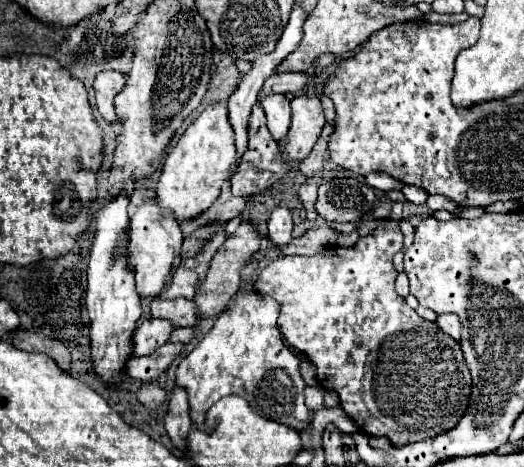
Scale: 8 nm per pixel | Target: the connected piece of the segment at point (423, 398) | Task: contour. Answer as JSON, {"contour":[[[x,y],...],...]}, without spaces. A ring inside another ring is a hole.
{"contour":[[[389,218],[389,220],[383,220],[369,236],[359,238],[357,244],[351,246],[351,248],[329,246],[329,248],[325,248],[323,252],[319,252],[315,256],[281,256],[279,260],[271,262],[267,268],[261,270],[261,274],[257,278],[257,284],[255,284],[255,290],[263,298],[265,296],[271,296],[273,300],[277,300],[281,304],[281,314],[279,314],[279,322],[277,322],[279,324],[279,330],[281,330],[285,342],[291,348],[307,354],[307,358],[315,364],[315,368],[317,368],[317,380],[319,380],[321,388],[333,390],[333,392],[339,394],[341,408],[347,412],[349,418],[355,420],[355,424],[359,426],[361,432],[365,432],[369,436],[387,436],[395,448],[401,448],[401,446],[419,442],[419,440],[423,440],[427,436],[437,436],[439,432],[451,430],[461,420],[463,412],[467,410],[469,394],[471,394],[471,374],[469,374],[469,368],[467,368],[467,364],[463,360],[459,342],[455,342],[445,332],[437,334],[439,332],[437,324],[435,322],[427,322],[421,316],[417,316],[417,312],[413,308],[409,308],[407,302],[401,296],[397,296],[397,292],[395,292],[397,270],[393,268],[393,254],[397,254],[401,248],[403,248],[403,234],[401,234],[399,222]],[[381,344],[383,344],[383,370],[379,370],[379,366],[381,366],[381,362],[379,362]]]}

